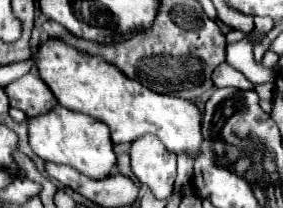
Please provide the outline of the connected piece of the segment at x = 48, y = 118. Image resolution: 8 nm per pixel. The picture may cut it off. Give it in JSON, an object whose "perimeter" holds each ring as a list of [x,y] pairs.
{"perimeter":[[[61,105],[51,109],[51,113],[43,113],[39,117],[29,117],[27,131],[29,131],[29,145],[31,145],[33,153],[37,153],[41,159],[57,163],[57,165],[69,165],[91,179],[107,177],[111,173],[113,165],[117,163],[117,155],[113,151],[107,125],[103,125],[103,121],[97,121],[89,115],[69,111]]]}

